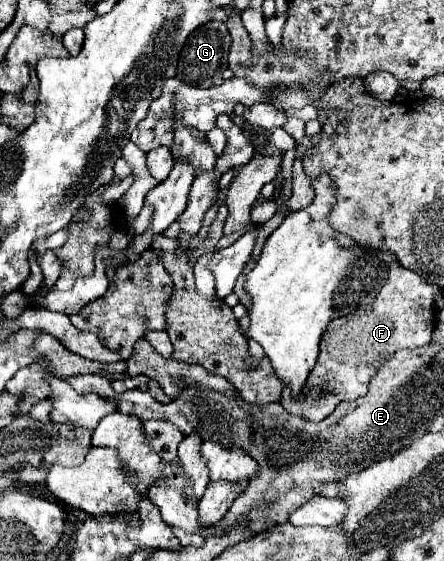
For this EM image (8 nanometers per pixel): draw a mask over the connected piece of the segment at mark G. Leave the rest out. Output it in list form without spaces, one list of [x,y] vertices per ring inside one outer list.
[[[209,21],[205,25],[197,27],[187,37],[187,41],[181,49],[181,57],[179,57],[179,65],[177,65],[177,79],[181,79],[183,83],[193,83],[197,87],[219,85],[223,81],[221,73],[223,73],[223,69],[227,69],[229,47],[231,47],[231,37],[229,37],[225,23]]]

